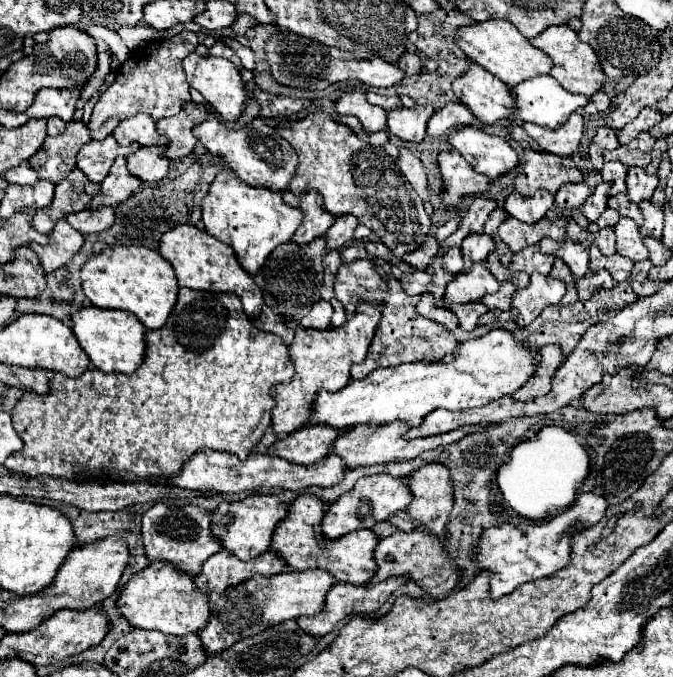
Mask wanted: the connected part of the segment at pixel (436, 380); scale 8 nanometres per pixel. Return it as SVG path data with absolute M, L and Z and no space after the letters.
M492 329L480 339L460 343L456 353L446 355L440 361L416 361L402 363L398 367L376 369L366 379L350 381L336 393L320 391L310 423L328 423L336 429L344 429L350 425L382 425L400 419L418 427L422 419L434 409L462 411L482 407L504 395L512 395L530 379L536 363L536 349L524 347L504 329Z

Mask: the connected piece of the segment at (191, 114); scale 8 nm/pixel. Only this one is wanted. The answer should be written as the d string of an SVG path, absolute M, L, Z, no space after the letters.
M186 103L184 109L168 119L158 121L158 133L168 137L168 147L166 147L166 157L168 159L182 159L190 155L198 143L198 139L192 135L192 129L208 119L206 111L202 111L200 105L196 103Z

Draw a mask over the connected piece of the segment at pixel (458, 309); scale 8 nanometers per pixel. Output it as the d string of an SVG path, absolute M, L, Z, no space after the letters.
M476 301L476 303L466 303L466 305L448 303L446 307L458 315L458 325L460 325L464 331L472 331L472 329L478 325L480 315L484 315L484 313L488 311L480 301Z

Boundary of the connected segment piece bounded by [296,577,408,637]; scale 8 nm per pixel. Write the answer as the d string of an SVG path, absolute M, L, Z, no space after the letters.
M406 577L386 579L386 581L378 583L378 585L370 585L370 583L368 583L368 585L358 585L358 587L354 587L354 585L350 585L350 583L334 583L334 585L330 587L330 591L326 593L324 611L318 613L318 615L314 615L314 617L298 617L296 621L298 621L298 625L300 625L308 635L312 635L312 637L322 637L322 635L330 633L342 619L354 617L354 615L358 615L358 613L366 615L366 613L378 611L378 609L390 599L390 595L392 595L398 587L402 587L404 583L408 583Z

